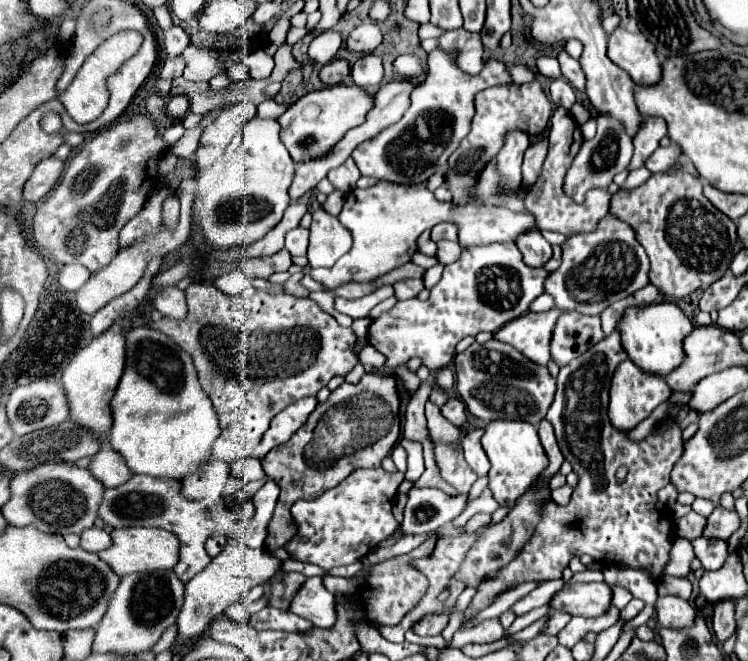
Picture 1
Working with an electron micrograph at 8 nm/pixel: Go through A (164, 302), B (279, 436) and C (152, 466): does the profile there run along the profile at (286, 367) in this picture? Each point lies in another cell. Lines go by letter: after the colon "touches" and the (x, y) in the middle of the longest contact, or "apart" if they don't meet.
A: touches (186, 310)
B: touches (278, 412)
C: touches (195, 370)

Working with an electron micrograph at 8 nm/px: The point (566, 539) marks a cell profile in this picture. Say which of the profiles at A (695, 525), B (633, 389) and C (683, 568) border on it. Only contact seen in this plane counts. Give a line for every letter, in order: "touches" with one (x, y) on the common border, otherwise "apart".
A: touches (673, 527)
B: touches (608, 400)
C: touches (668, 556)

